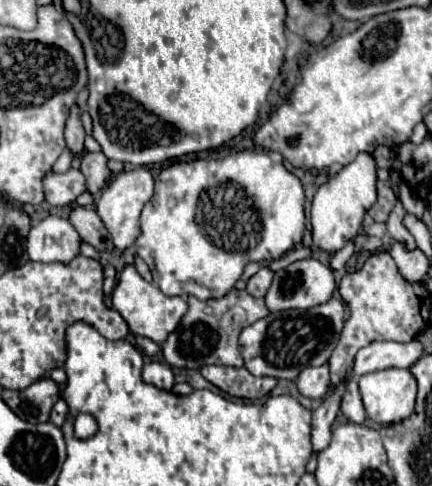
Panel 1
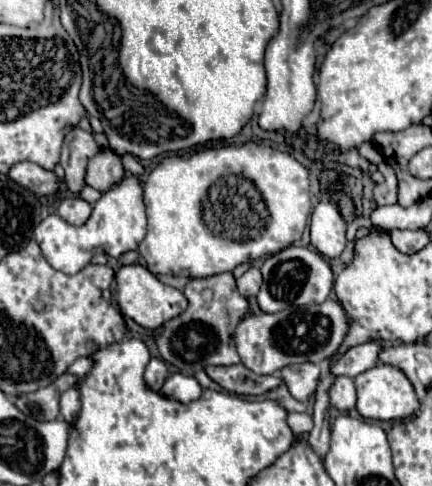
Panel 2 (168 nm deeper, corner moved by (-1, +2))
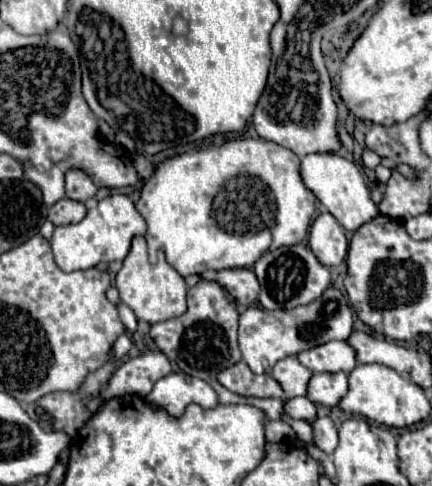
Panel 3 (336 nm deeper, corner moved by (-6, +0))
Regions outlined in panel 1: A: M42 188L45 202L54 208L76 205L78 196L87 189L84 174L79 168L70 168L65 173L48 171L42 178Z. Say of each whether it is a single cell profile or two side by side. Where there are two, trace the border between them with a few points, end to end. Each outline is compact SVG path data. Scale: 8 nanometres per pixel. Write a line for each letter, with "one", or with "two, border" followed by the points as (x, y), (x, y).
A: one

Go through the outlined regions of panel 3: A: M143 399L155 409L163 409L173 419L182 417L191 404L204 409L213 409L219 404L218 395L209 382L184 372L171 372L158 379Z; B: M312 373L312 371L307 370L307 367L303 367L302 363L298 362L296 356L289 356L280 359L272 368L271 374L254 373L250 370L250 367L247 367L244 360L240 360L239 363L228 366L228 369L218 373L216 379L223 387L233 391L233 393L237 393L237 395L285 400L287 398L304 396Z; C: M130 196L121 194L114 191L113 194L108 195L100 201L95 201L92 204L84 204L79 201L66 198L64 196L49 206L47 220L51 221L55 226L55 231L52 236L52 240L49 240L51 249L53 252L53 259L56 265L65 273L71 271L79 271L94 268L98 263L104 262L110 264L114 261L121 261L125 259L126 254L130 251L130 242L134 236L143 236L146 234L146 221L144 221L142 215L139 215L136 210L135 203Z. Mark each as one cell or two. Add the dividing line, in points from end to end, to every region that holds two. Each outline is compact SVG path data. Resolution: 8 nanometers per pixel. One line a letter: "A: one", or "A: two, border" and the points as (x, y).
A: one
B: two, border (271, 374), (279, 386), (286, 398)
C: two, border (88, 205), (81, 219), (55, 227)

